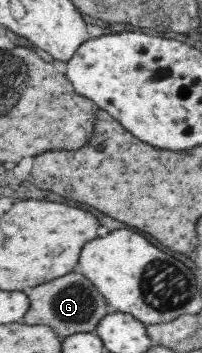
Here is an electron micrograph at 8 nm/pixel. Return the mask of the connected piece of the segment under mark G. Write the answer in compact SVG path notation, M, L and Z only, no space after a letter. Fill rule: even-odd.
M69 273L45 285L37 285L29 291L31 307L25 315L27 325L49 325L57 335L93 332L97 323L111 313L105 297L95 289L95 285L83 273Z

